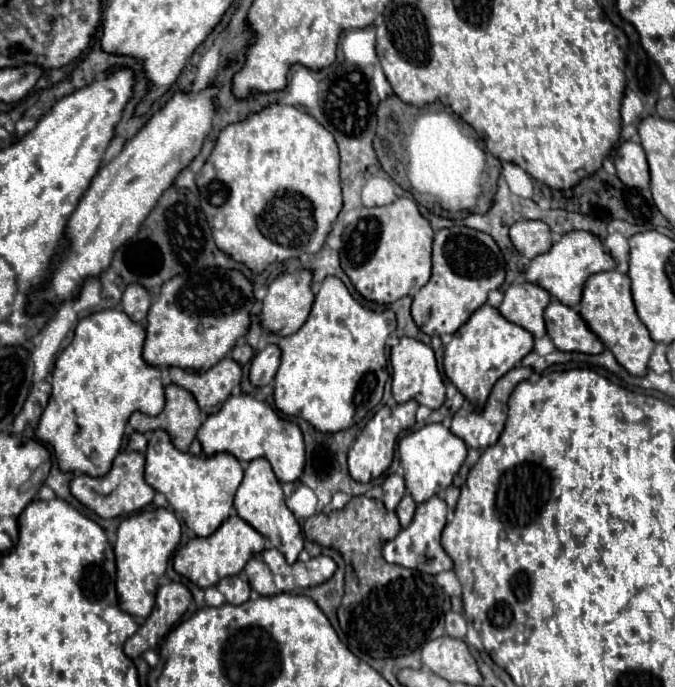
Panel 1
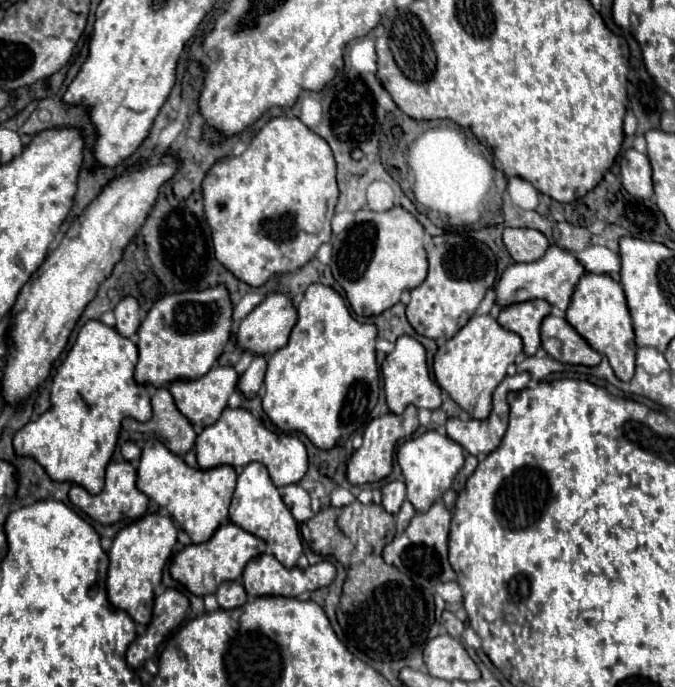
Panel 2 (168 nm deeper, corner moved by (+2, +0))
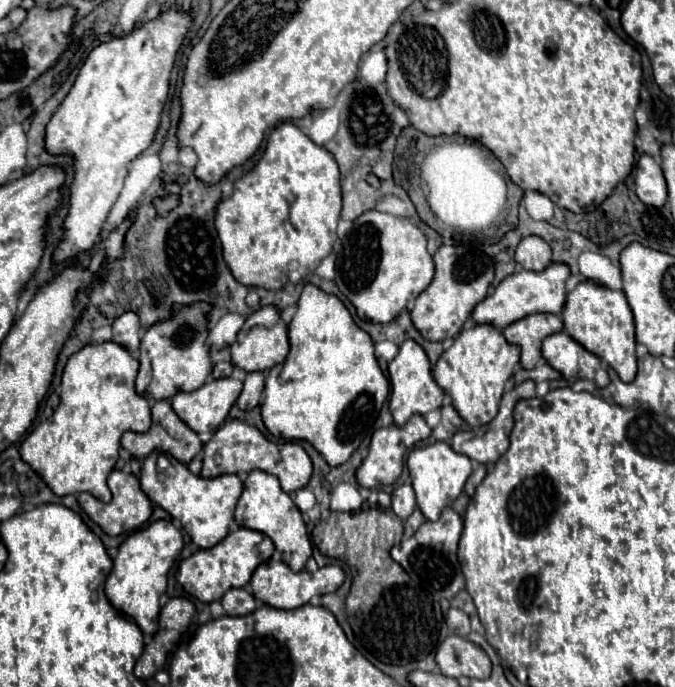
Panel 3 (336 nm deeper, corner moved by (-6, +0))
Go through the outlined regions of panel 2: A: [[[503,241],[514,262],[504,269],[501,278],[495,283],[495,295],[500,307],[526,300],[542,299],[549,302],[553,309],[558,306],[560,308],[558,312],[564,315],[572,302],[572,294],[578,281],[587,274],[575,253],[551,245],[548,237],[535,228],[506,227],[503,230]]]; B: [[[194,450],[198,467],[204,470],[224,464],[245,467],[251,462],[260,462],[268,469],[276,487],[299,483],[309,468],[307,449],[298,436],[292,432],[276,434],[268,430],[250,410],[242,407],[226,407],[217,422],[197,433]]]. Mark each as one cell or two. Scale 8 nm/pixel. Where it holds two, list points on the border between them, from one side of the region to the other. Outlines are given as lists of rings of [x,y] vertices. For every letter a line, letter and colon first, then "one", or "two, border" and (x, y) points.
A: two, border (550, 244), (537, 259), (514, 262)
B: one

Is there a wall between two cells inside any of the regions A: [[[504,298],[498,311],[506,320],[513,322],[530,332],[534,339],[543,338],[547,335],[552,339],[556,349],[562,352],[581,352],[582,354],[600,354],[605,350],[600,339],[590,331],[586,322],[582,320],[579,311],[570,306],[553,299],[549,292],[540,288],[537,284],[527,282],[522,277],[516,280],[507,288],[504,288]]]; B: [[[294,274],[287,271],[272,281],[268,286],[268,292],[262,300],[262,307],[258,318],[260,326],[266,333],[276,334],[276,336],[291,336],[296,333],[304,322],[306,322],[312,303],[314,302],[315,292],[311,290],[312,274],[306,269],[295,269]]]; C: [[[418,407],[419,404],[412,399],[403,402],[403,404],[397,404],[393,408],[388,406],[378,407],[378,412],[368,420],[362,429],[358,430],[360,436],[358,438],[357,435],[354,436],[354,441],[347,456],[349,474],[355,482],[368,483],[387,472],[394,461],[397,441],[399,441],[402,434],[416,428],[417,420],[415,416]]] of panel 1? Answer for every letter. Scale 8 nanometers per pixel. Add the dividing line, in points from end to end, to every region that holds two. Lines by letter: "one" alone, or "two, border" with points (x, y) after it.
A: two, border (552, 298), (542, 314), (547, 334)
B: one
C: one

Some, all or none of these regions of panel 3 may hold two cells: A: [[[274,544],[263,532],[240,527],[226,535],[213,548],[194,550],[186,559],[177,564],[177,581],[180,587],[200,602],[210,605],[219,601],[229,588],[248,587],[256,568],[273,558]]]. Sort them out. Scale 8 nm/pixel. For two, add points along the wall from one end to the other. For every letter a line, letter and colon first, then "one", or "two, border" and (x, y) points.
A: one

